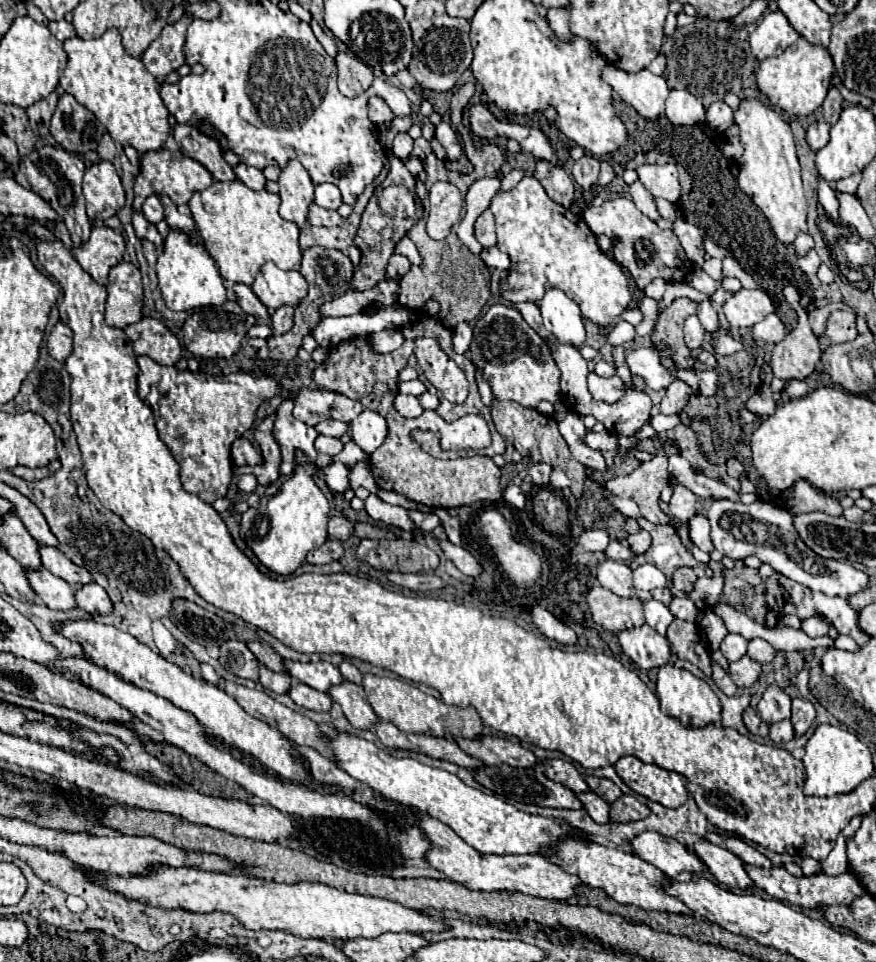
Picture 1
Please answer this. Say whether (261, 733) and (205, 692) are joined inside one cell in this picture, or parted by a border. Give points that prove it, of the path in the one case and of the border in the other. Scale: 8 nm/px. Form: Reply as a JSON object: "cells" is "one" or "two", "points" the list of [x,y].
{"cells":"one","points":[[232,712]]}

